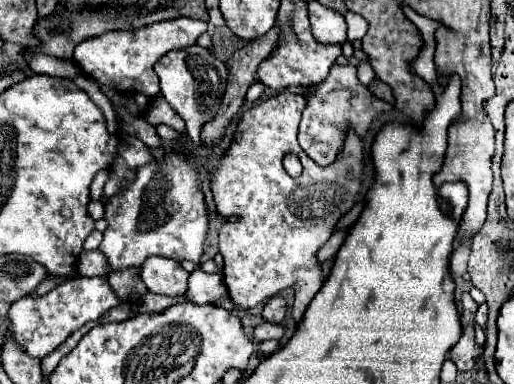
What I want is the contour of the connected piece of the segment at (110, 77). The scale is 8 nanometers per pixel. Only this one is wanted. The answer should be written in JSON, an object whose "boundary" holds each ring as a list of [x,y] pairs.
{"boundary":[[[183,17],[165,20],[159,24],[143,26],[139,30],[117,30],[105,32],[95,38],[87,38],[75,48],[77,66],[101,88],[101,92],[115,104],[127,108],[133,116],[141,116],[151,98],[159,94],[159,78],[154,65],[163,52],[179,50],[183,46],[195,44],[197,38],[207,31],[208,25],[202,21],[183,26]]]}

